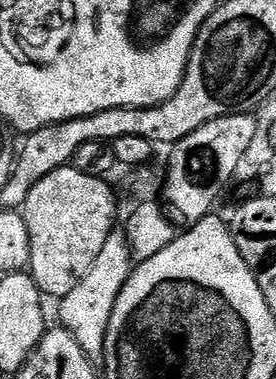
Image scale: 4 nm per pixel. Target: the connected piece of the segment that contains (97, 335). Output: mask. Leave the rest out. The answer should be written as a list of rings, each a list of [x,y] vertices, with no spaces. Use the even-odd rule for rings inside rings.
[[[113,230],[110,238],[98,250],[98,258],[94,258],[94,266],[90,266],[90,274],[70,290],[59,301],[59,323],[76,339],[78,346],[89,358],[100,358],[104,355],[104,339],[110,326],[110,314],[114,310],[114,302],[118,302],[118,294],[122,294],[122,286],[126,286],[132,274],[134,261],[128,249],[128,237],[123,231]]]

